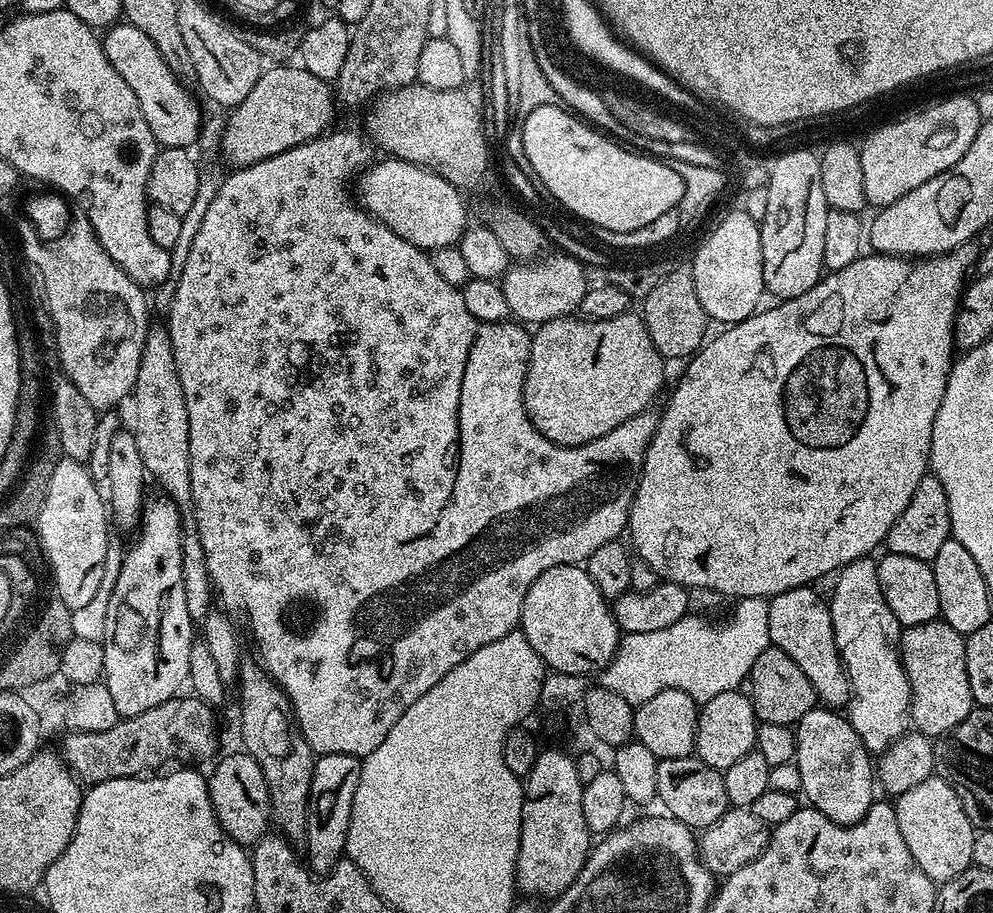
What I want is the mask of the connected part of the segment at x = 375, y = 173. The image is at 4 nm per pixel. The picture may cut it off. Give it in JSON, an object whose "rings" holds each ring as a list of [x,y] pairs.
{"rings":[[[377,159],[363,169],[355,181],[354,192],[360,207],[416,248],[435,250],[459,245],[465,228],[470,224],[464,200],[460,197],[463,196],[461,189],[428,168],[405,160],[383,159]]]}

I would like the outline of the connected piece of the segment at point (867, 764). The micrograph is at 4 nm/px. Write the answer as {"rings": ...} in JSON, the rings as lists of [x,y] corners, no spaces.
{"rings":[[[827,706],[812,708],[794,725],[798,774],[802,774],[802,793],[809,805],[835,824],[857,824],[872,809],[874,760],[867,746],[858,738],[847,715]]]}

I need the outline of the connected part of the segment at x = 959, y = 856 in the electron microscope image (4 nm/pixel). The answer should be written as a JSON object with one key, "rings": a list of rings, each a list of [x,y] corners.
{"rings":[[[939,774],[926,778],[926,782],[918,782],[918,786],[895,797],[894,807],[898,814],[898,830],[910,854],[914,854],[914,862],[922,866],[922,874],[934,882],[943,882],[973,867],[977,829],[970,822],[958,794],[954,794],[954,786],[947,784]]]}

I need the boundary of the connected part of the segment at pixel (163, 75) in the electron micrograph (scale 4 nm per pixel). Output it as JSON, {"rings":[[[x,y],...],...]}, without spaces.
{"rings":[[[117,22],[103,33],[102,43],[106,58],[126,78],[126,86],[134,90],[134,98],[138,98],[138,106],[142,106],[142,114],[146,118],[146,126],[154,134],[157,145],[165,148],[191,149],[192,143],[199,141],[202,136],[202,119],[200,108],[196,105],[194,97],[188,93],[183,79],[170,70],[162,54],[138,30],[138,26],[127,22]]]}

